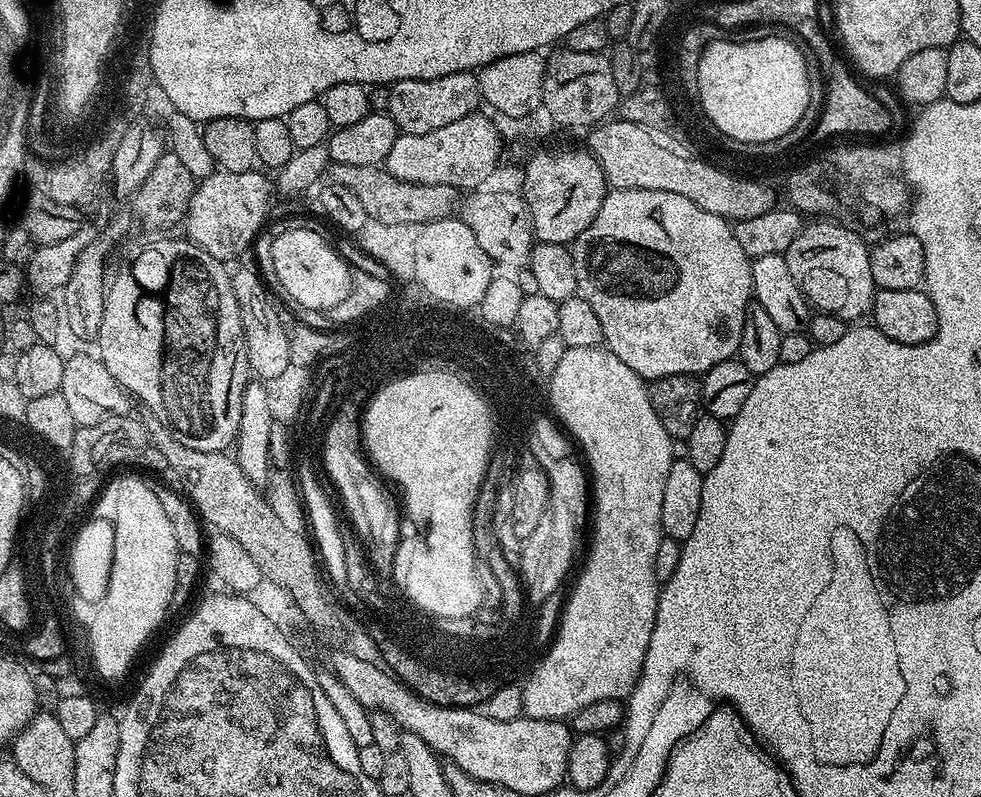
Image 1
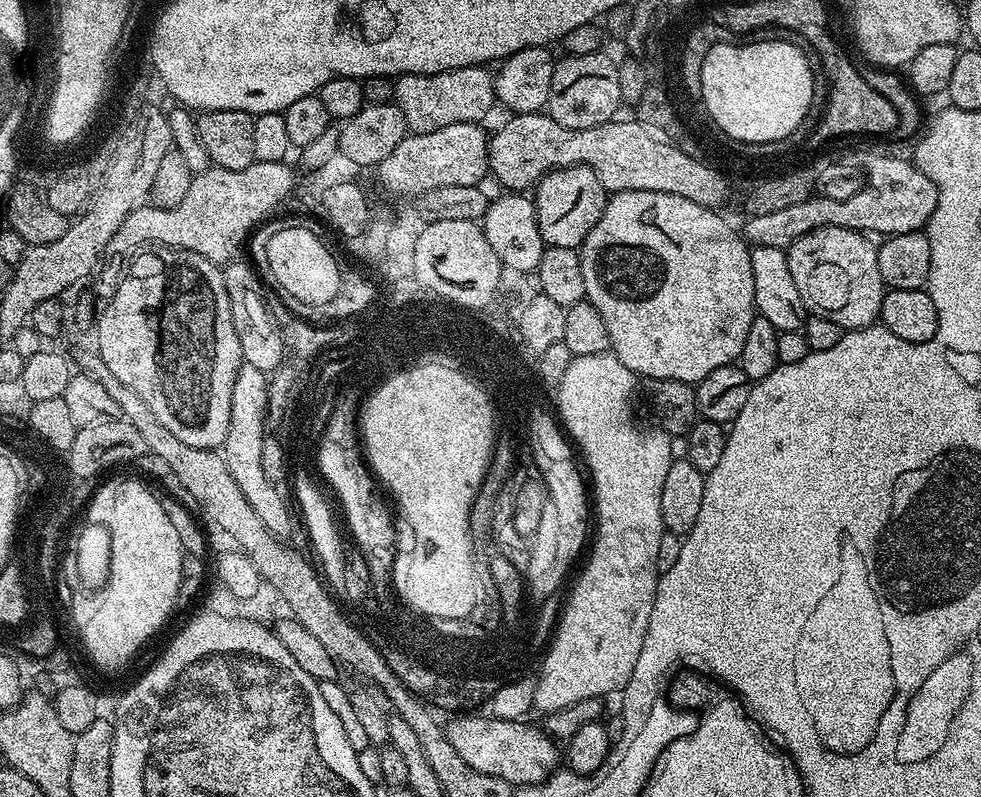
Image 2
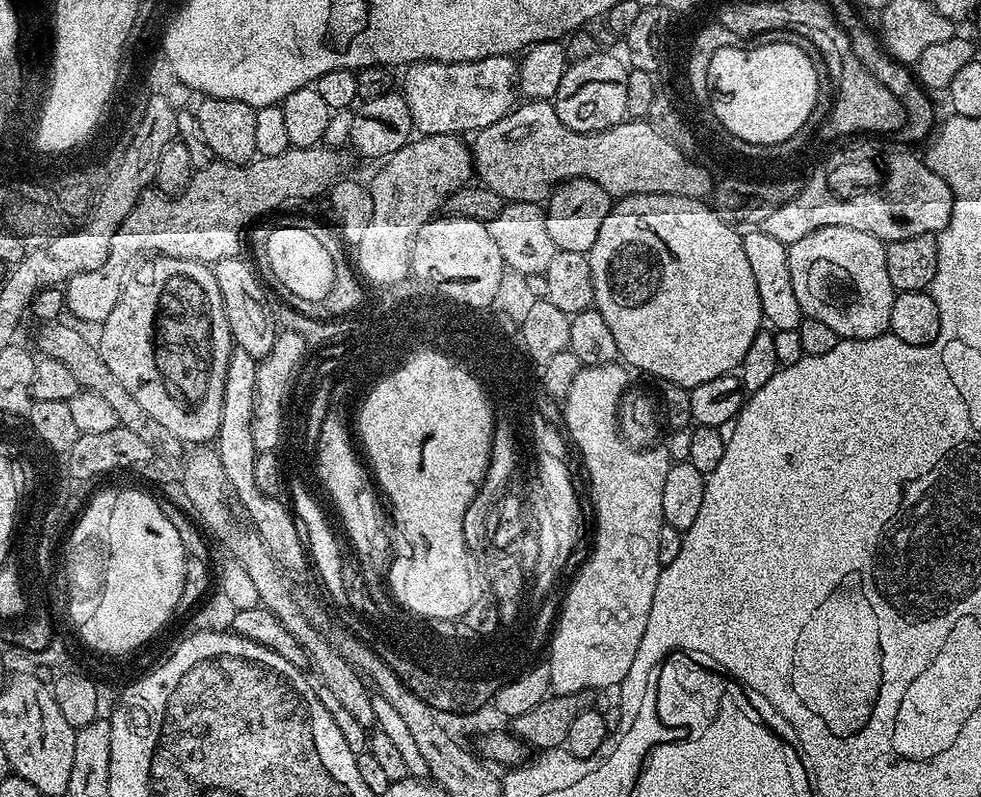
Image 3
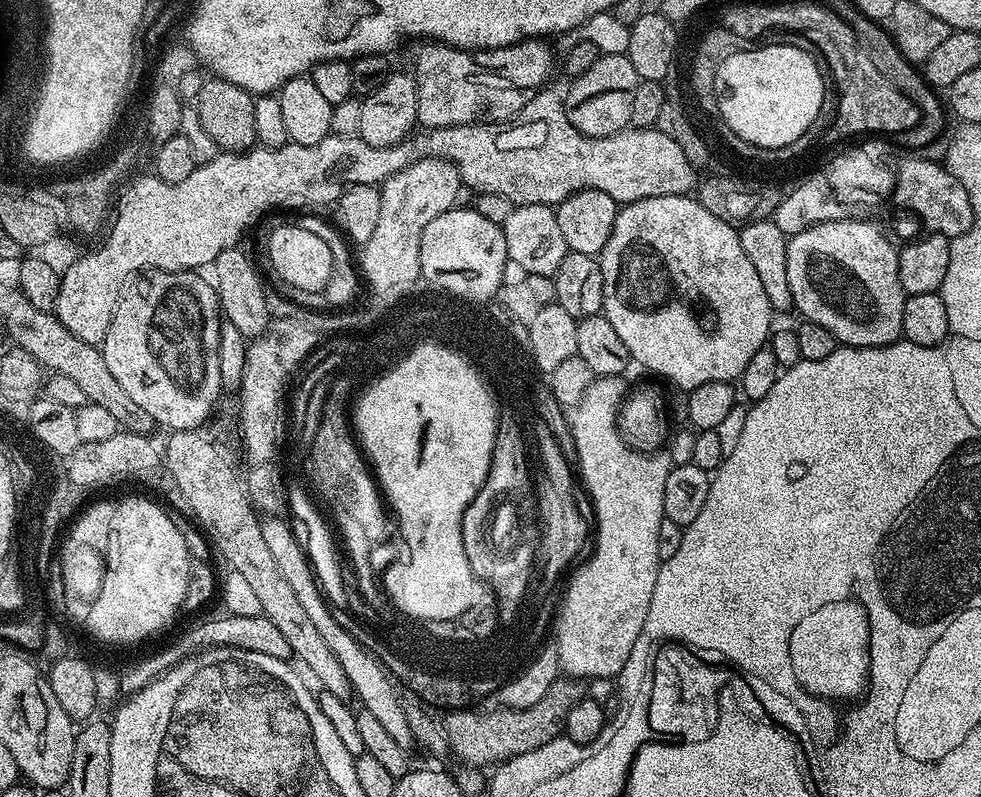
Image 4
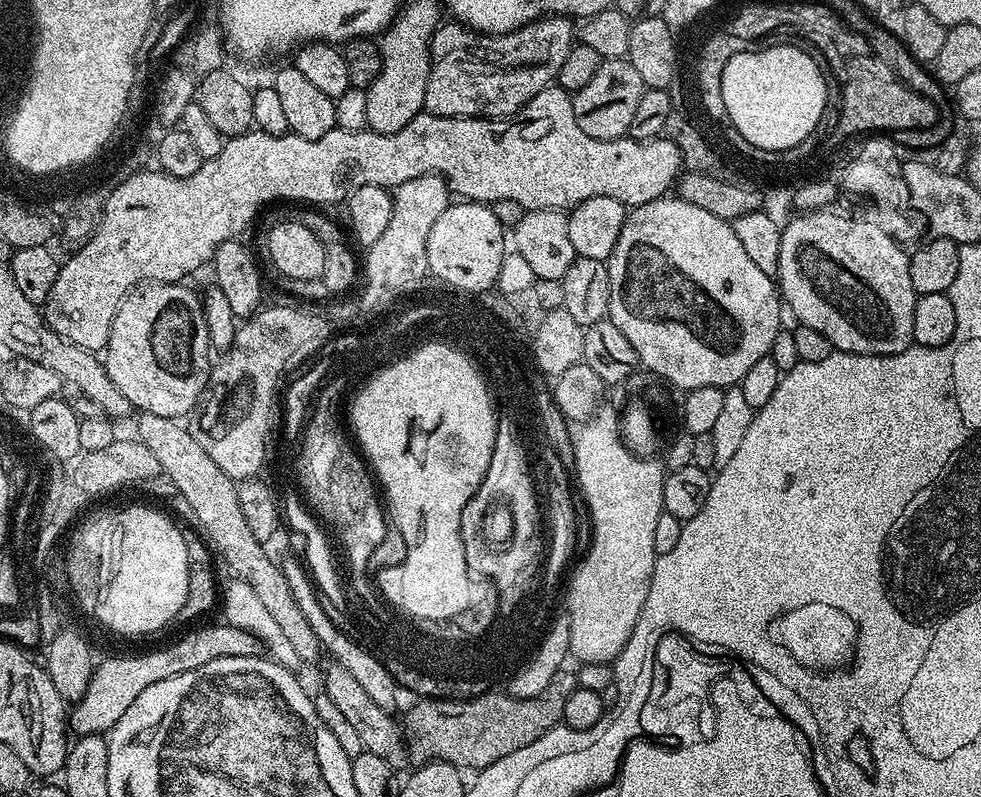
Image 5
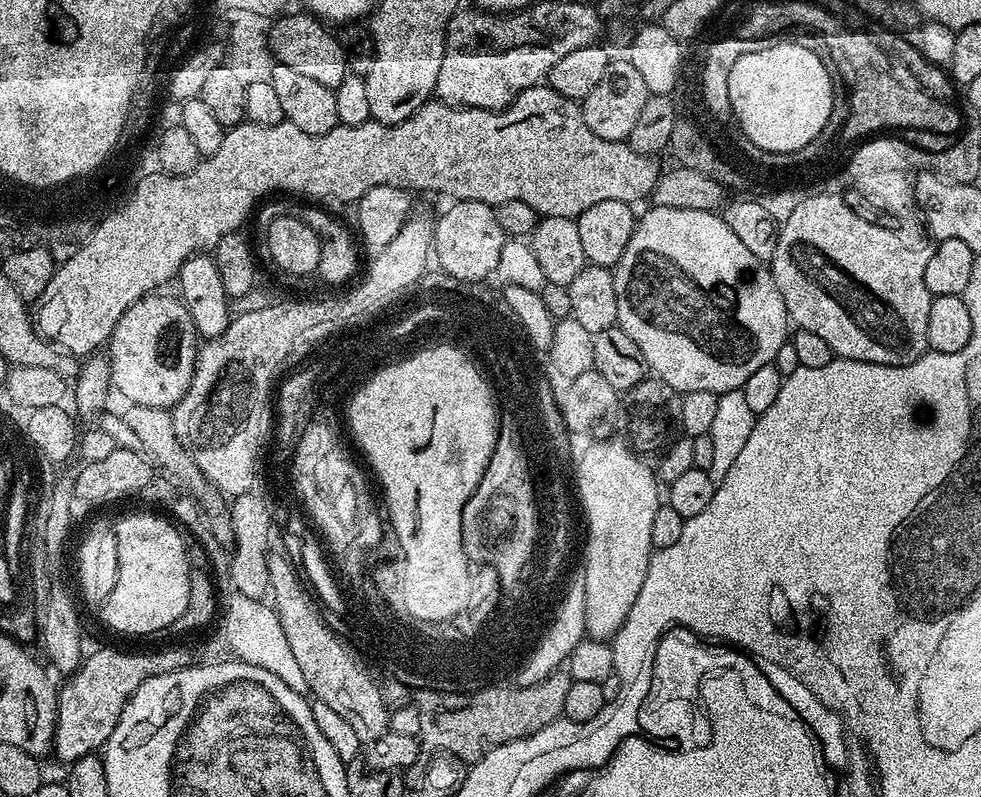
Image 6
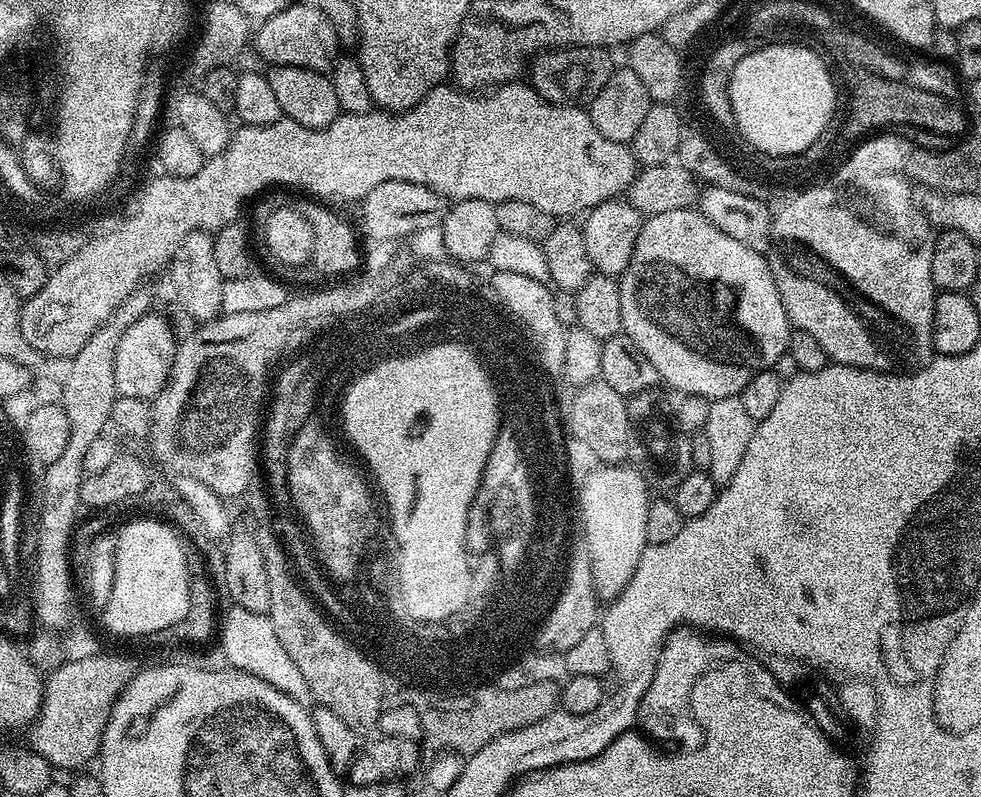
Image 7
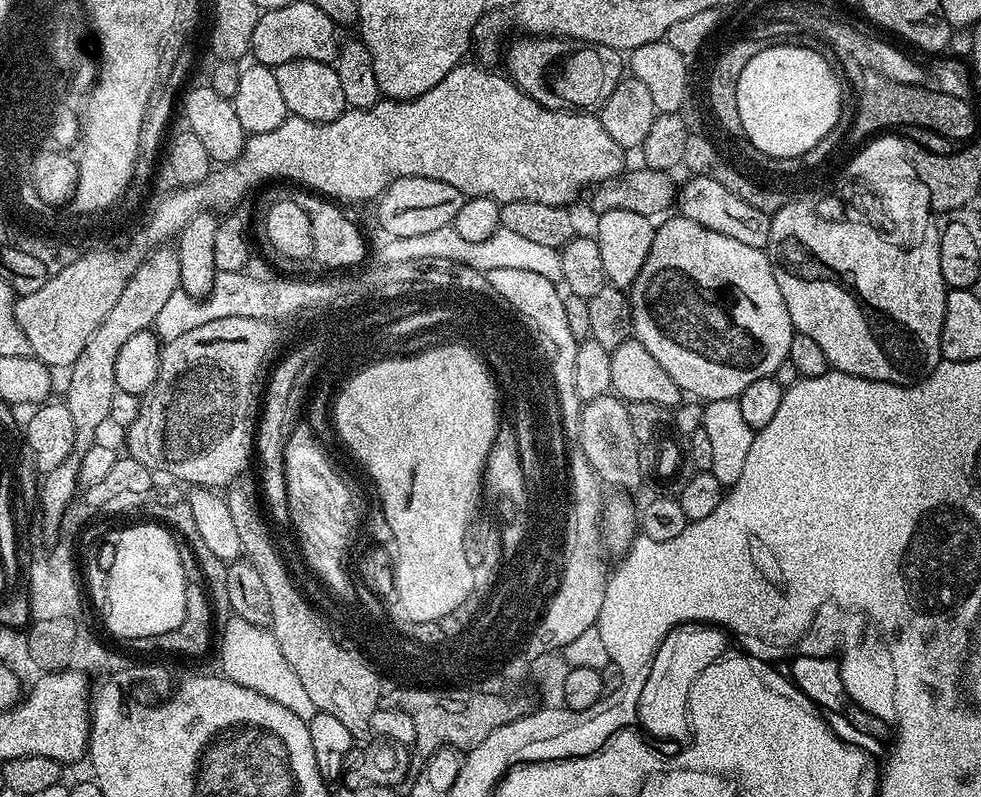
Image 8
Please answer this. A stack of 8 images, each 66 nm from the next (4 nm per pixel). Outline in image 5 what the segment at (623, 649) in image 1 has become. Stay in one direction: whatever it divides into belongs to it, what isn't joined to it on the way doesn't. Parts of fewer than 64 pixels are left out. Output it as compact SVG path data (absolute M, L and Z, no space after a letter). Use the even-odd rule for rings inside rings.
M597 415L595 418L589 419L587 423L583 425L584 428L580 433L575 433L574 436L574 444L576 440L576 476L580 479L580 488L584 491L584 500L588 503L588 512L592 515L592 545L588 548L588 553L584 556L584 561L581 562L580 565L576 568L576 573L572 576L572 585L568 588L568 613L566 613L566 619L568 621L568 625L570 626L570 652L573 657L577 656L578 659L581 660L584 664L606 664L606 666L611 665L613 661L619 656L620 651L626 646L626 642L630 638L630 634L634 630L634 626L638 622L638 614L642 614L642 606L646 602L646 594L650 590L650 578L654 574L654 566L656 565L656 551L654 550L654 529L658 526L658 518L660 517L660 513L664 511L664 478L666 475L666 468L663 463L659 459L656 458L645 458L642 456L635 456L634 454L630 454L628 452L628 444L625 443L623 439L618 435L617 429L614 427L613 421L612 424L607 420L606 417Z

